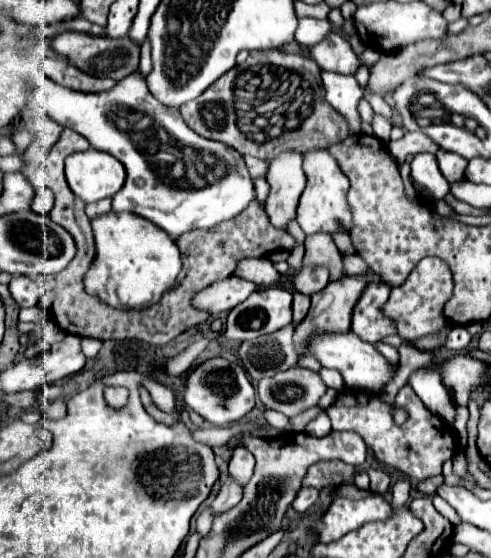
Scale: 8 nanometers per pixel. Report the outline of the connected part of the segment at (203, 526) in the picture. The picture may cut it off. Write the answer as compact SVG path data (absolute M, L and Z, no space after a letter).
M207 507L205 513L201 513L201 515L197 517L197 531L199 531L201 535L207 535L209 529L211 529L211 523L213 523L213 509Z

